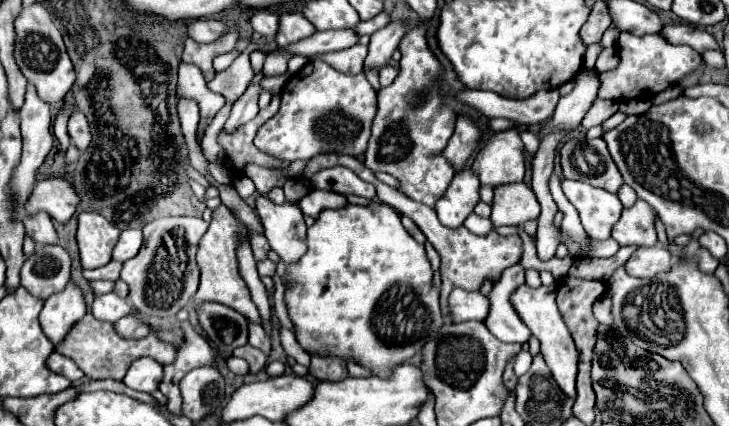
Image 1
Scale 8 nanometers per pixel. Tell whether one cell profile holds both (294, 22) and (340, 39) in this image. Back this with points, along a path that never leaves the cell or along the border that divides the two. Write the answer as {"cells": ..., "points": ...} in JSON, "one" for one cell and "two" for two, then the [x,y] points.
{"cells":"two","points":[[287,49],[288,46],[298,43],[300,42],[300,40],[311,38],[317,31]]}

